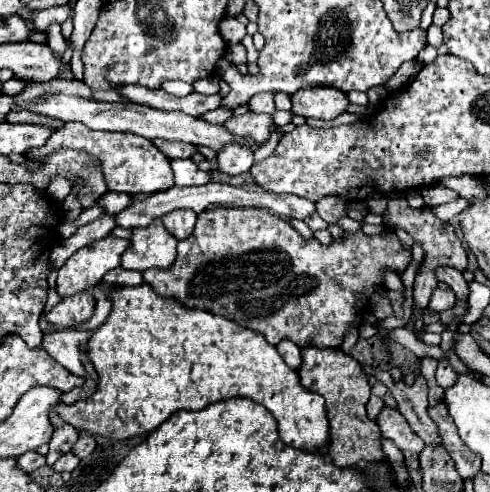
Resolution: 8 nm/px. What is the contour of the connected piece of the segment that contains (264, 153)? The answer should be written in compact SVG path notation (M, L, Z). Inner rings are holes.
M272 132L270 134L270 138L258 150L255 151L254 160L262 161L262 159L270 156L274 152L281 138L282 134L278 132Z

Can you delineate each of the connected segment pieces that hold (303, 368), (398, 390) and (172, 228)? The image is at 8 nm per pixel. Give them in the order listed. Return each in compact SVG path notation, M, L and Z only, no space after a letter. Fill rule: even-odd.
M314 345L302 347L302 365L298 369L300 385L320 393L326 399L326 415L330 421L330 459L344 465L358 465L360 461L372 463L386 455L380 449L380 429L366 415L366 403L370 399L370 383L362 365L342 349L320 349Z
M378 373L378 381L382 381L394 399L398 401L398 411L406 417L410 427L426 441L426 445L436 445L440 441L438 429L434 421L428 417L428 391L426 391L426 379L418 377L416 387L410 387L404 383L404 379L394 381L390 373Z
M176 209L176 211L168 213L168 215L164 215L162 223L178 241L182 241L194 231L196 219L198 219L196 211L192 211L192 209Z

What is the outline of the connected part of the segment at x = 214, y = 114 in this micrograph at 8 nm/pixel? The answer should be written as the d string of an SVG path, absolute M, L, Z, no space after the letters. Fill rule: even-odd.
M219 107L215 110L206 112L202 116L202 119L212 124L223 125L223 123L228 118L232 117L233 114L234 114L234 110Z

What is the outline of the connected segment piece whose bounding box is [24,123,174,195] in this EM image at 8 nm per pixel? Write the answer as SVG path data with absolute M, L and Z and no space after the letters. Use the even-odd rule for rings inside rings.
M64 123L58 127L48 141L42 147L32 147L24 153L26 159L44 159L56 151L62 149L76 149L92 155L100 161L100 169L104 175L104 181L110 191L124 191L130 195L142 195L150 191L160 191L174 187L172 181L172 169L168 165L168 157L160 153L152 141L132 135L132 133L114 133L114 131L92 131L86 125L80 123Z

